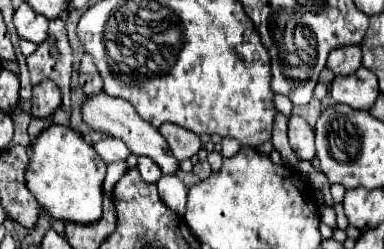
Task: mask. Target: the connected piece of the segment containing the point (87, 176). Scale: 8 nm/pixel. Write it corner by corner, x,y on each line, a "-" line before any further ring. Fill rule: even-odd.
52,124
30,148
30,166
26,170
28,190
38,204
56,220
92,224
102,216
102,184
106,176
104,160
70,126

